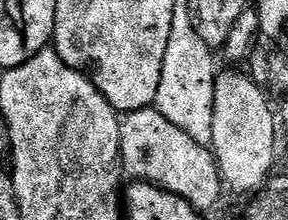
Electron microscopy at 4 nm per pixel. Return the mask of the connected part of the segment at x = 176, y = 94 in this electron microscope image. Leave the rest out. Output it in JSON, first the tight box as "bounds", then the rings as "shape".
{"bounds":[156,33,220,144],"shape":[[[197,33],[175,34],[170,40],[156,104],[156,110],[161,115],[168,117],[174,125],[187,131],[198,142],[205,144],[211,142],[213,133],[214,86],[220,72],[210,51],[213,51],[211,44]]]}

